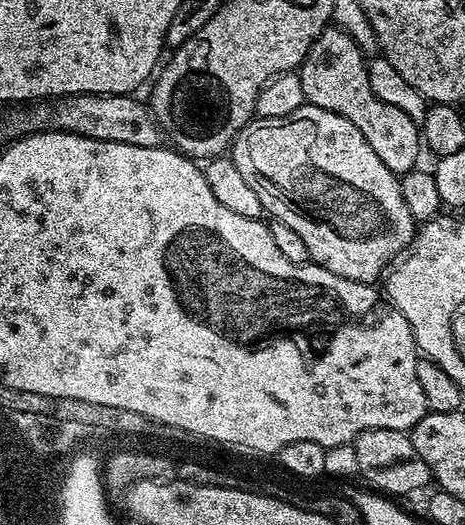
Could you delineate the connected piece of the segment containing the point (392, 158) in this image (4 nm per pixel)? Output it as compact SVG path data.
M329 28L323 30L314 40L310 52L298 67L302 80L302 92L307 105L326 108L326 112L338 112L338 116L346 116L362 136L374 148L374 153L382 159L382 164L390 168L397 176L409 174L417 169L422 152L421 127L402 108L394 108L374 96L374 88L370 88L368 79L368 62L366 54L353 40L347 30Z

